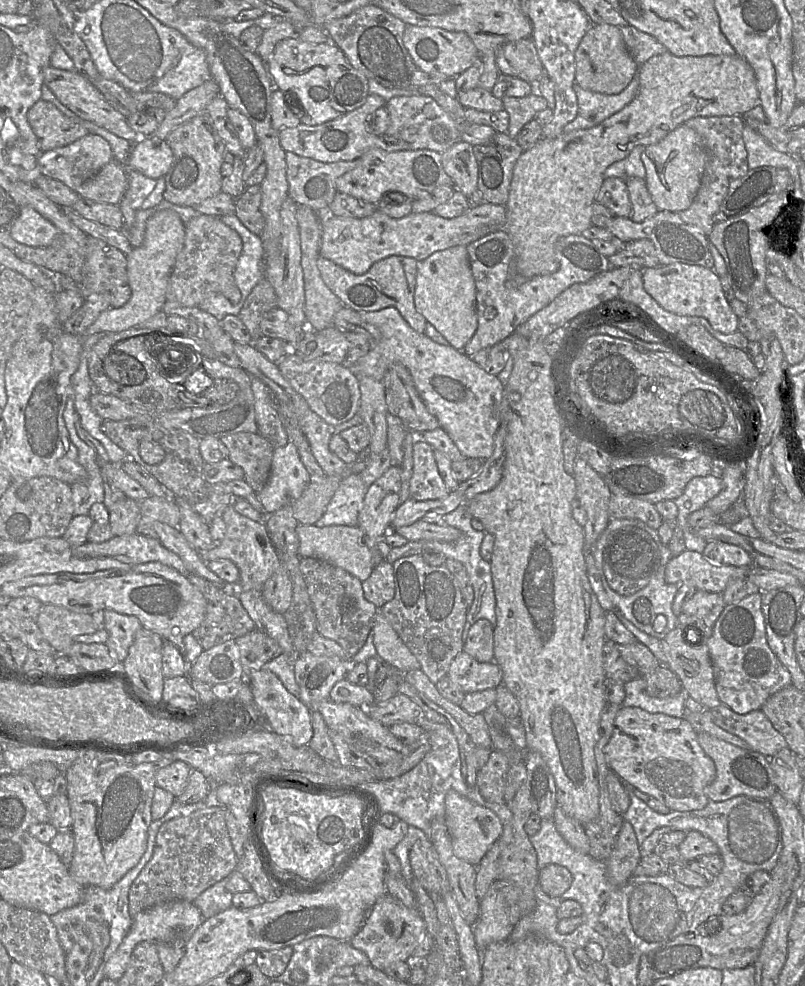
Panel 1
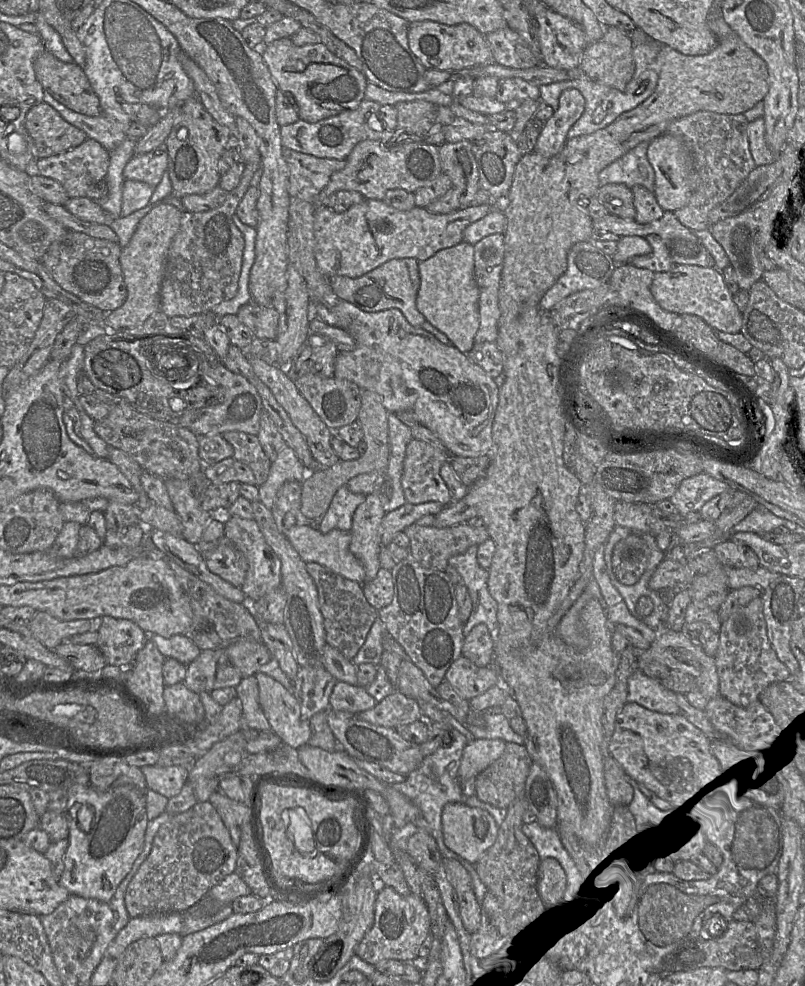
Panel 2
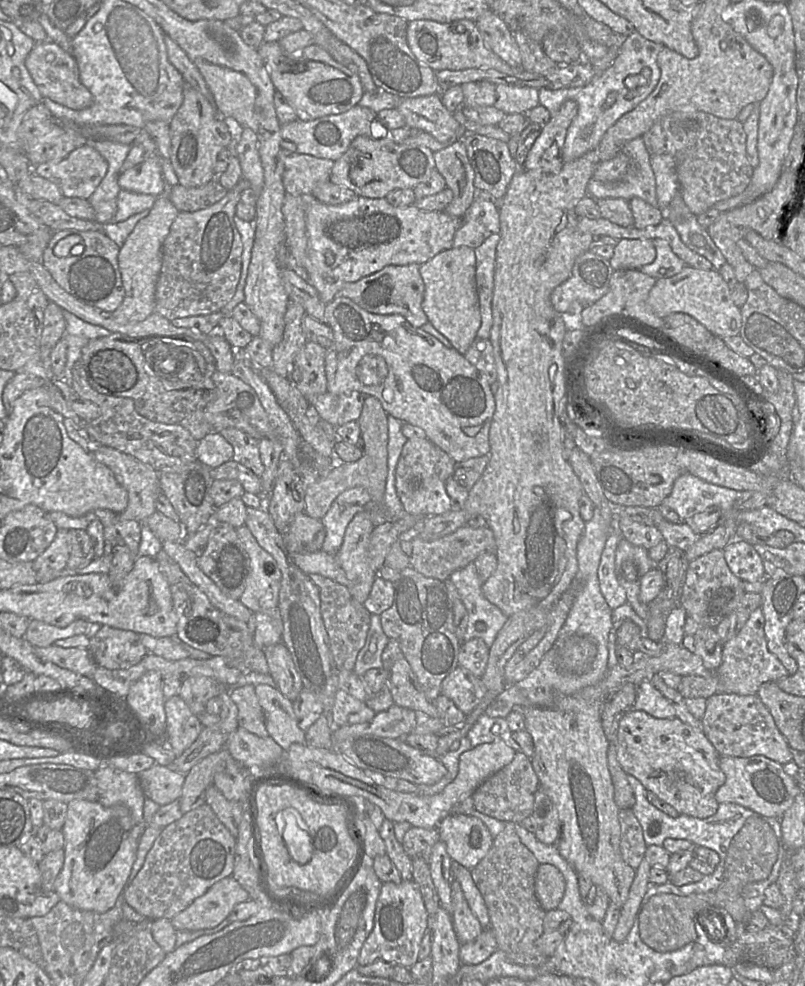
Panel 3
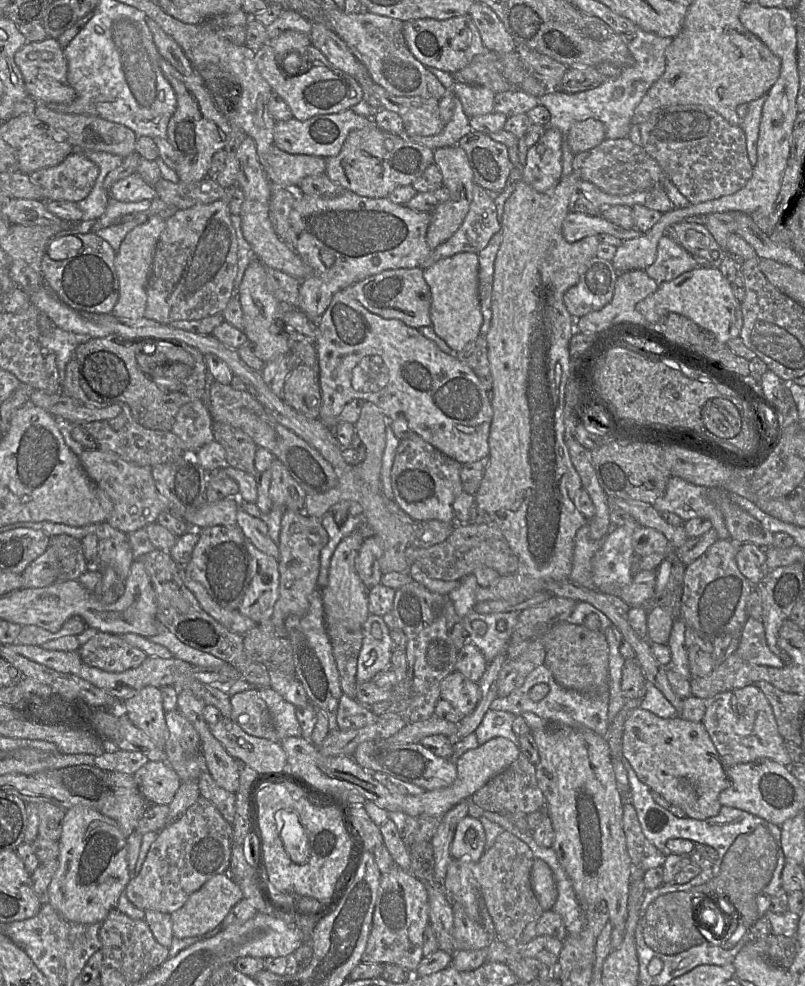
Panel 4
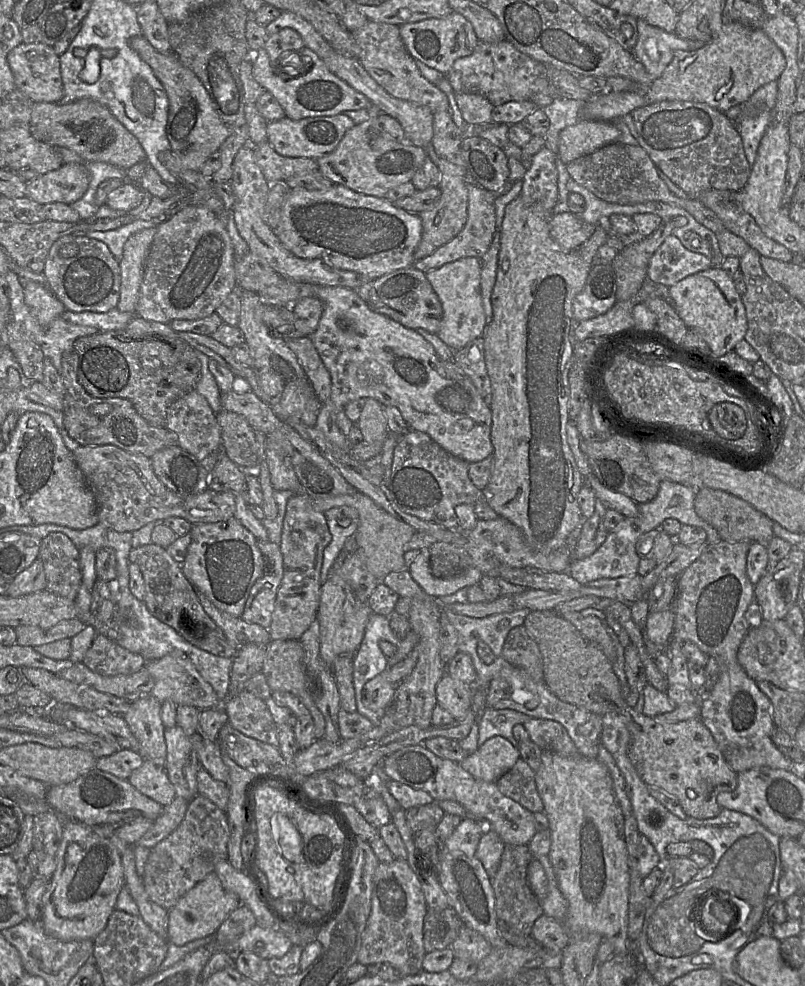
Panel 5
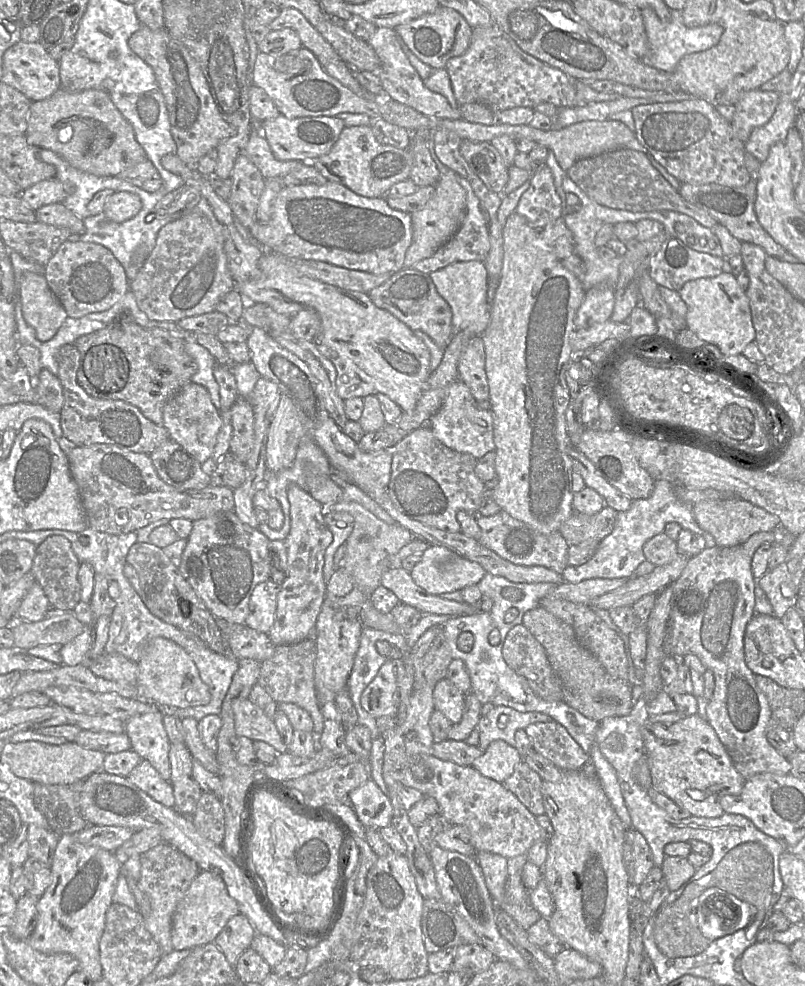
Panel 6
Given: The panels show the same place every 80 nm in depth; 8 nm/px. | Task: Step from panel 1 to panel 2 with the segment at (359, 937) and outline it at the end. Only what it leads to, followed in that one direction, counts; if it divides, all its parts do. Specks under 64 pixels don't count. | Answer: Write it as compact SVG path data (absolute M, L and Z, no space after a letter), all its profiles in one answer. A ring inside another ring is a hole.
M379 885L373 925L356 947L355 954L372 965L383 960L411 963L418 957L419 948L429 933L430 918L422 897L412 893L400 895L391 887Z

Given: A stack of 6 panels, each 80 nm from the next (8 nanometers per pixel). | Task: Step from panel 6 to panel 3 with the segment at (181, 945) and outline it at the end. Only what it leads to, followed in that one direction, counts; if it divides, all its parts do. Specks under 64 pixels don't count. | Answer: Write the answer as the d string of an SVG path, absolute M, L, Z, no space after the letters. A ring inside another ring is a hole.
M229 876L211 886L170 921L177 931L214 928L228 917L235 905L249 899L249 893Z

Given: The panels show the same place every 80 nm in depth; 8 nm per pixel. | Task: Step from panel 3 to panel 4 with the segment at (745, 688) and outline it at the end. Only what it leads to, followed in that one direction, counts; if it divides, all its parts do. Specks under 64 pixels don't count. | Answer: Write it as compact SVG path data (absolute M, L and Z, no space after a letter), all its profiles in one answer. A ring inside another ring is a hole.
M754 617L747 619L735 653L750 664L774 668L784 666L783 661L769 649L763 621Z

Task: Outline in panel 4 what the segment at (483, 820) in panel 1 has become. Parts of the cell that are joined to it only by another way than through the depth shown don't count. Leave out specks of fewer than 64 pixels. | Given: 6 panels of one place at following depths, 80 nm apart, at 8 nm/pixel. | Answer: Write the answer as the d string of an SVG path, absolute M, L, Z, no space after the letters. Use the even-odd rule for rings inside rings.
M467 815L457 824L450 853L453 859L465 859L476 863L485 851L485 840L481 821Z

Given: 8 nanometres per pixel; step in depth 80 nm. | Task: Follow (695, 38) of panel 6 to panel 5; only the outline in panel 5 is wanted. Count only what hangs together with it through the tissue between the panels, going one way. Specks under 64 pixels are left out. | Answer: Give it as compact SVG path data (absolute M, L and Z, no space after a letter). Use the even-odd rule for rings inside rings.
M637 19L638 39L630 52L643 64L651 81L662 75L676 51L698 50L705 45L701 41L684 40L675 33L666 32Z

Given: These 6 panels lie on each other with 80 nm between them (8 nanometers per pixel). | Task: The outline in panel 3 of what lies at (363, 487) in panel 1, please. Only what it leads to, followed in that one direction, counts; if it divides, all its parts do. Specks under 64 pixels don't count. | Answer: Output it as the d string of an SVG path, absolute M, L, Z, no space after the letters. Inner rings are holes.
M336 501L332 503L328 512L321 519L321 523L326 532L325 540L321 548L322 551L332 555L335 555L337 553L342 544L349 523L352 521L354 515L360 512L363 508L368 507L360 507L358 505L338 504Z

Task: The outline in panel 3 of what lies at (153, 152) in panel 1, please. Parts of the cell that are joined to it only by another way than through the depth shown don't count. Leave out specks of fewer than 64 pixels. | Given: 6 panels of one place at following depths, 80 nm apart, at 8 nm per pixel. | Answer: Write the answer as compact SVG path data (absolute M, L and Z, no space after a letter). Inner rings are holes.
M158 153L152 155L120 174L118 178L120 188L160 197L164 192L163 164L164 159Z

